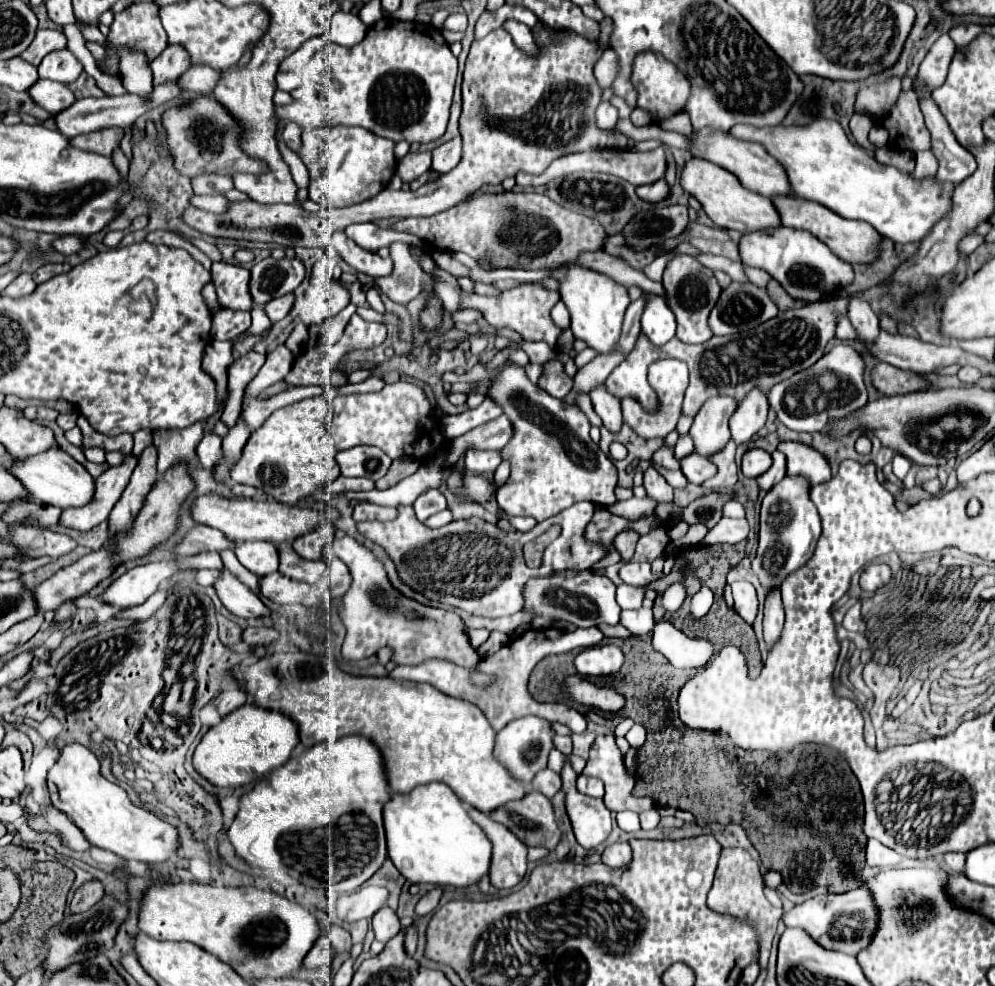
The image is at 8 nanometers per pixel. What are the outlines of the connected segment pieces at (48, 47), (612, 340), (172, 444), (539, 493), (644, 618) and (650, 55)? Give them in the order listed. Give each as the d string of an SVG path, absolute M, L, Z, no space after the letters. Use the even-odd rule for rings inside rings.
M40 29L34 37L34 41L30 43L30 47L20 53L20 57L28 63L32 63L34 67L40 65L40 61L44 59L44 55L56 51L56 49L64 49L66 47L66 37L62 31L52 31L52 29Z
M448 251L456 261L464 263L466 267L470 267L472 271L472 277L482 281L482 283L494 283L498 279L519 279L530 282L538 281L538 279L556 279L558 281L558 291L560 291L560 299L564 301L564 305L568 307L570 311L570 317L572 317L572 333L576 339L582 339L588 343L588 347L596 349L598 353L610 353L614 349L614 345L618 343L620 339L620 329L622 329L622 317L624 317L624 311L630 303L630 297L628 297L628 291L616 283L614 279L610 279L608 275L604 273L598 273L598 271L592 271L592 269L586 269L586 267L580 267L578 263L562 263L562 265L556 265L552 269L546 269L546 271L527 271L527 270L510 270L510 269L498 269L492 271L492 273L486 273L482 269L476 267L476 261L460 251Z
M202 423L184 431L156 431L154 445L158 449L158 473L164 475L164 471L176 463L184 463L194 469L198 465L196 445L202 439L202 431Z
M510 365L492 379L488 395L502 405L516 431L502 449L502 459L512 463L512 473L496 497L498 505L508 515L544 521L578 501L590 501L604 507L616 503L616 467L590 439L590 423L578 407L564 407L560 399L546 395L538 385L530 383L524 367L518 365ZM526 469L534 469L530 477L526 477Z
M636 609L636 611L622 611L620 623L632 633L632 635L646 635L654 627L652 609Z
M644 51L642 55L638 55L634 59L630 79L638 93L638 101L636 101L638 107L648 111L654 123L660 123L662 119L668 119L668 117L680 113L690 95L688 77L674 63L668 63L662 55L656 55L654 51Z

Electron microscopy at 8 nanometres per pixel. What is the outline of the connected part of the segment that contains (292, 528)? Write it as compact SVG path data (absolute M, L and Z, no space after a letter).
M200 495L194 499L190 505L190 515L196 523L214 527L226 535L228 541L238 543L238 541L270 541L274 545L282 541L294 541L300 535L306 535L308 531L316 529L320 523L326 521L336 521L338 513L336 511L316 511L316 509L298 509L290 505L282 505L276 501L254 501L254 499L238 499L238 497L222 497L222 495Z

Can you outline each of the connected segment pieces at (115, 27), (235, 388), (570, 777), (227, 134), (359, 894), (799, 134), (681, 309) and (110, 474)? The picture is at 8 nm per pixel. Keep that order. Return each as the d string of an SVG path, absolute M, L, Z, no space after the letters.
M132 5L128 9L124 9L122 13L114 15L114 21L110 25L110 33L106 37L106 61L102 63L96 63L96 67L102 71L102 73L108 73L108 75L114 75L114 77L120 77L120 57L116 55L116 49L118 47L130 47L138 53L144 53L148 61L156 59L164 49L166 49L166 31L160 23L160 15L158 15L160 7L158 5Z
M248 351L246 355L238 357L232 367L228 369L228 389L230 389L230 397L228 397L228 405L222 413L222 421L228 425L228 429L232 429L238 423L238 415L240 415L240 405L242 405L242 395L246 385L256 377L256 373L260 371L260 367L264 365L266 355L256 353L256 351Z
M568 761L562 771L562 791L566 795L566 813L576 841L586 849L602 843L612 831L610 809L602 799L588 797L576 789L576 773Z
M202 97L202 99L192 101L186 107L166 111L162 123L168 131L168 145L174 155L174 165L182 175L188 175L188 177L196 177L202 173L232 175L236 171L262 173L266 169L266 165L262 161L258 163L256 159L248 159L240 151L240 147L238 147L240 127L224 111L224 107L212 97Z
M360 887L350 895L342 895L336 901L336 917L344 923L356 923L370 919L380 907L386 905L388 889L384 887Z
M816 119L816 123L808 123L808 127L776 125L762 129L736 125L730 133L744 141L750 139L764 145L788 171L788 181L796 195L816 201L834 213L840 213L840 217L862 219L882 237L890 237L896 243L910 243L926 237L950 211L952 183L936 183L936 179L916 181L912 175L904 175L896 167L880 165L874 155L850 143L838 121Z
M676 253L674 259L664 269L664 289L668 297L668 307L674 311L678 321L676 337L684 343L706 343L712 337L712 331L708 327L708 315L712 307L716 305L722 287L716 281L714 289L714 273L706 267L702 267L696 259L684 253Z
M126 455L120 467L110 467L106 473L102 473L96 479L92 501L86 503L86 507L64 509L58 519L58 525L84 533L84 531L94 529L102 521L106 521L112 507L120 499L122 491L126 489L134 467L136 467L136 459L132 455Z

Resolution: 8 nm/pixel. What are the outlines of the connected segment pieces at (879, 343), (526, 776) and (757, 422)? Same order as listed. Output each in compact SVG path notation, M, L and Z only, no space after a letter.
M880 329L876 341L866 343L866 349L880 363L890 363L892 367L908 369L920 375L926 375L936 367L958 365L958 359L964 357L960 347L938 347L916 337L906 337L900 333L890 335L884 329Z
M522 717L518 721L508 723L502 731L496 733L494 743L494 755L498 763L504 763L508 767L508 773L514 779L522 779L522 783L530 783L538 771L546 767L548 753L554 747L554 729L546 719L540 717Z
M750 391L730 419L732 439L740 443L748 443L754 433L758 433L768 417L768 397L760 395L760 391Z

